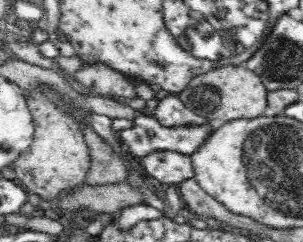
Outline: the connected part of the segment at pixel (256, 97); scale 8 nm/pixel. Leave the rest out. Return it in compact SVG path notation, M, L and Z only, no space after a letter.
M242 64L216 68L206 74L195 76L184 89L175 95L194 114L206 117L215 123L256 118L264 115L268 108L268 89L264 86L263 79Z

